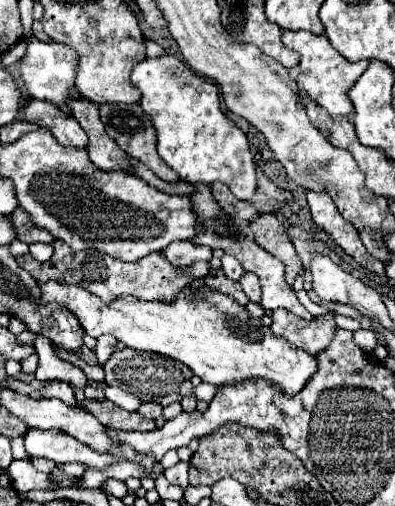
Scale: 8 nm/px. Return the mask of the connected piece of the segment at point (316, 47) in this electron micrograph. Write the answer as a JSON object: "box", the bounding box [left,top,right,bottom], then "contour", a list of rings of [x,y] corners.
{"box":[283,30,369,116],"contour":[[[285,30],[283,32],[283,44],[291,50],[295,50],[301,56],[299,62],[299,74],[297,74],[297,86],[303,90],[315,104],[325,108],[331,116],[355,116],[355,108],[347,96],[349,88],[357,82],[357,78],[367,70],[369,62],[359,60],[359,62],[347,62],[327,40],[327,36],[317,36],[307,30]]]}

